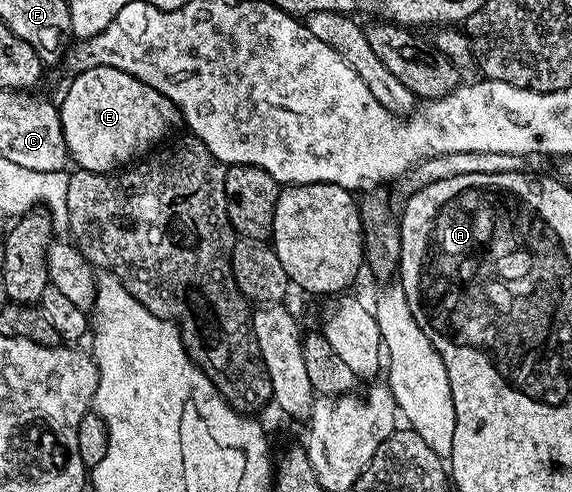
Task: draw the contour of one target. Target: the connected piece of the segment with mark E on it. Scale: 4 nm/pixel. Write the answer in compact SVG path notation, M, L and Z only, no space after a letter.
M90 67L75 74L71 80L64 98L58 101L60 122L71 160L77 161L75 164L86 171L111 173L123 170L129 163L135 162L141 155L159 146L165 140L163 137L176 124L178 126L181 124L180 110L175 103L166 99L166 95L154 91L154 87L134 79L134 75L126 75L126 71L118 71L118 67Z

